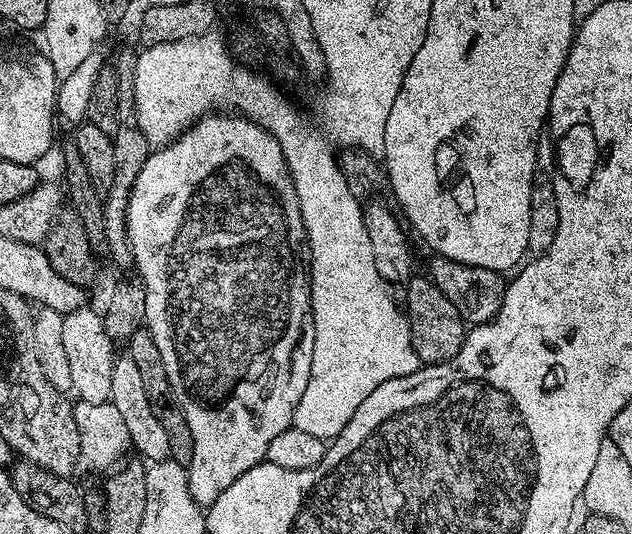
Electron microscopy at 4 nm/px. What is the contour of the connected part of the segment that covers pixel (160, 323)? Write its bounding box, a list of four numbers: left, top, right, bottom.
[127,115,315,507]

